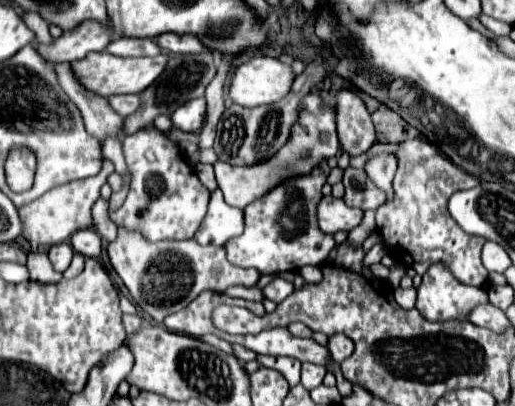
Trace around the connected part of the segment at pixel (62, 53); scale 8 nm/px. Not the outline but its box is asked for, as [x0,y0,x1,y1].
[32,21,112,63]

